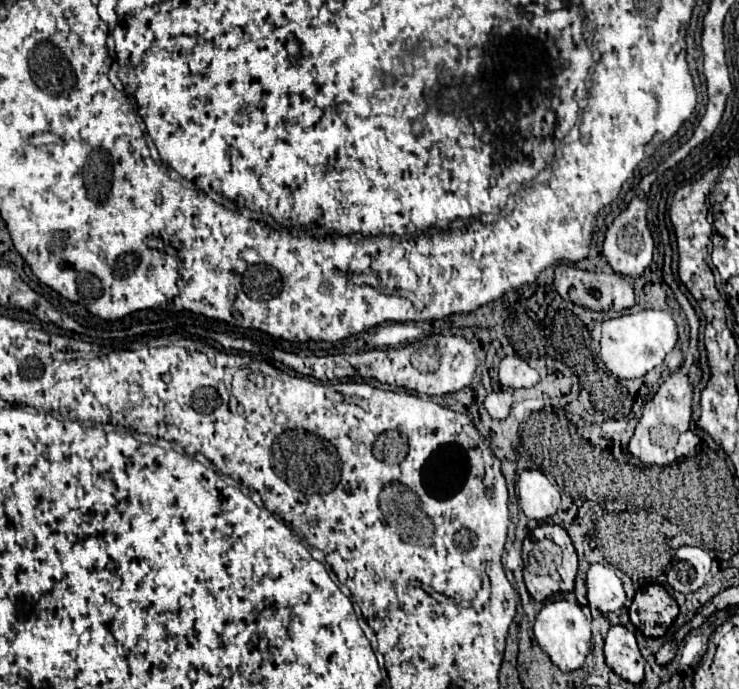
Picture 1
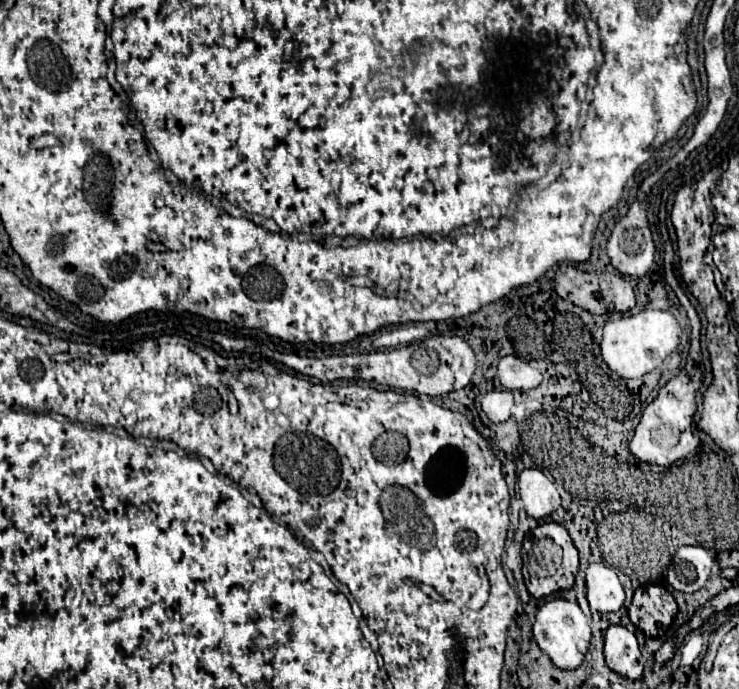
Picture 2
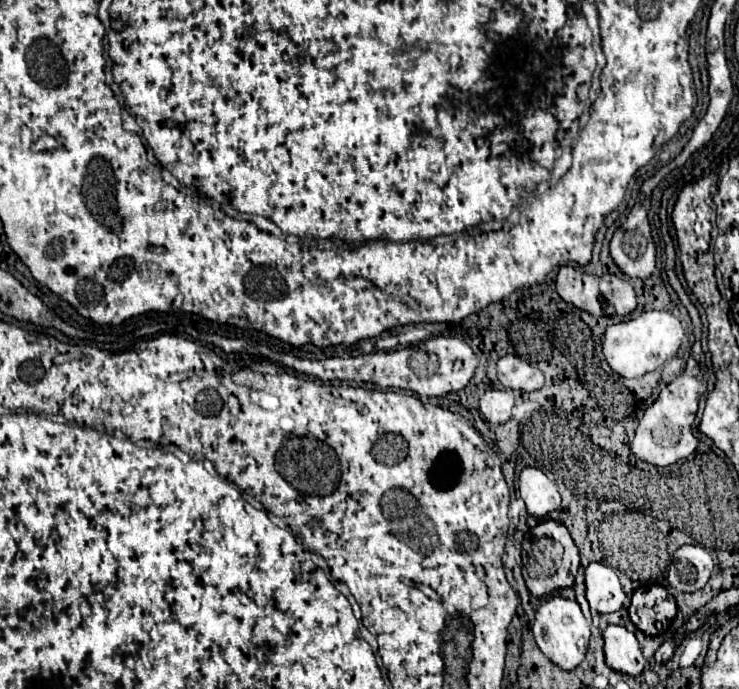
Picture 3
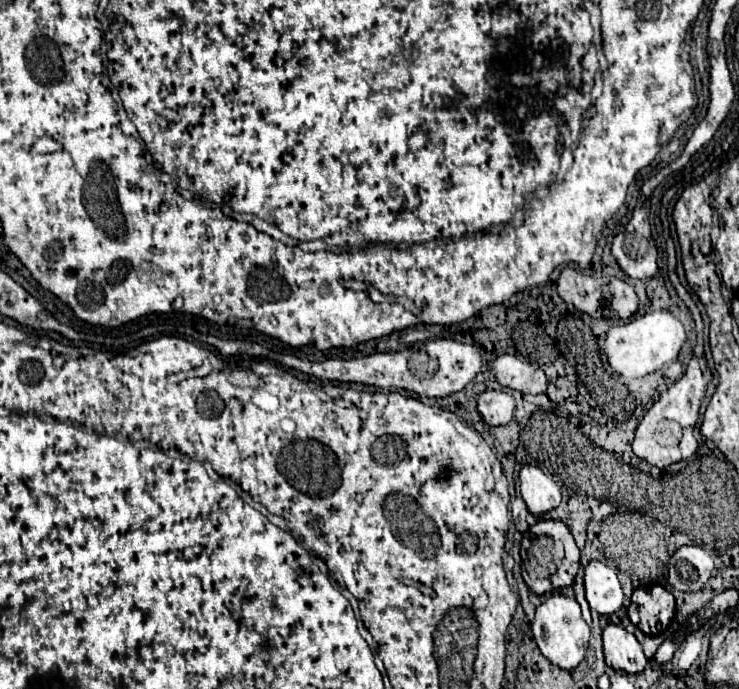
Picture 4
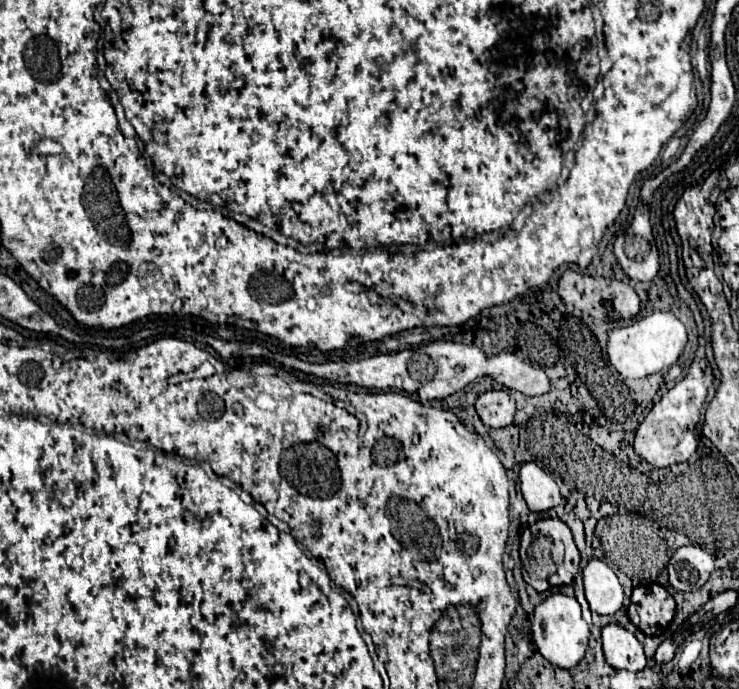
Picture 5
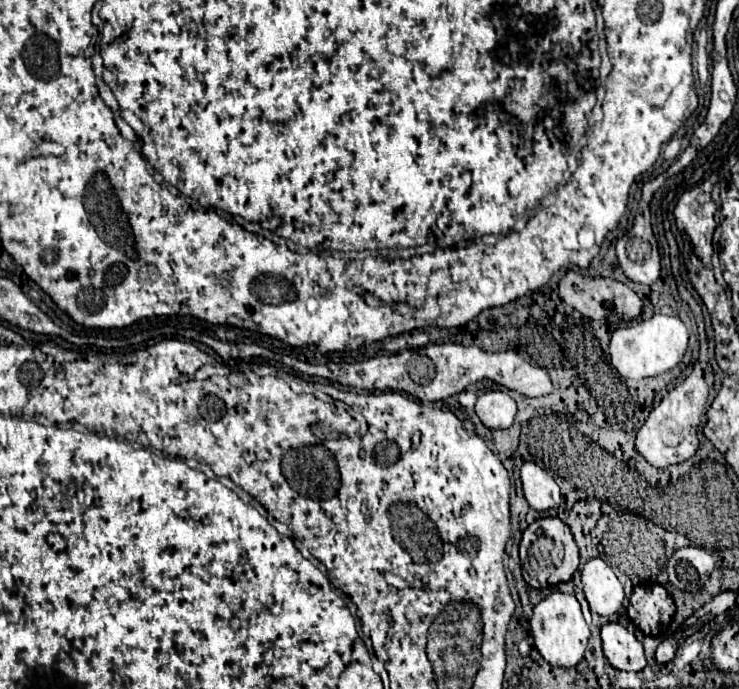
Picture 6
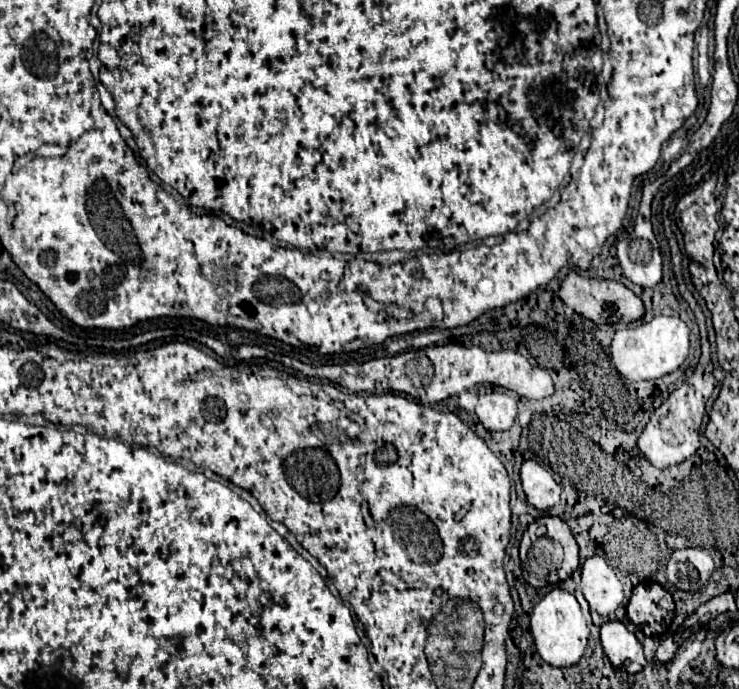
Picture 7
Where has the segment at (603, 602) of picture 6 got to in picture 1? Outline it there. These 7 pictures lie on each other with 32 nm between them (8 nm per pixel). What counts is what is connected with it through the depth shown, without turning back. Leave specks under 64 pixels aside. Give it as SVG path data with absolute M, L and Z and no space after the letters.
M592 564L586 576L588 602L600 612L616 612L624 606L626 594L622 588L622 580L616 576L612 568L602 564Z

